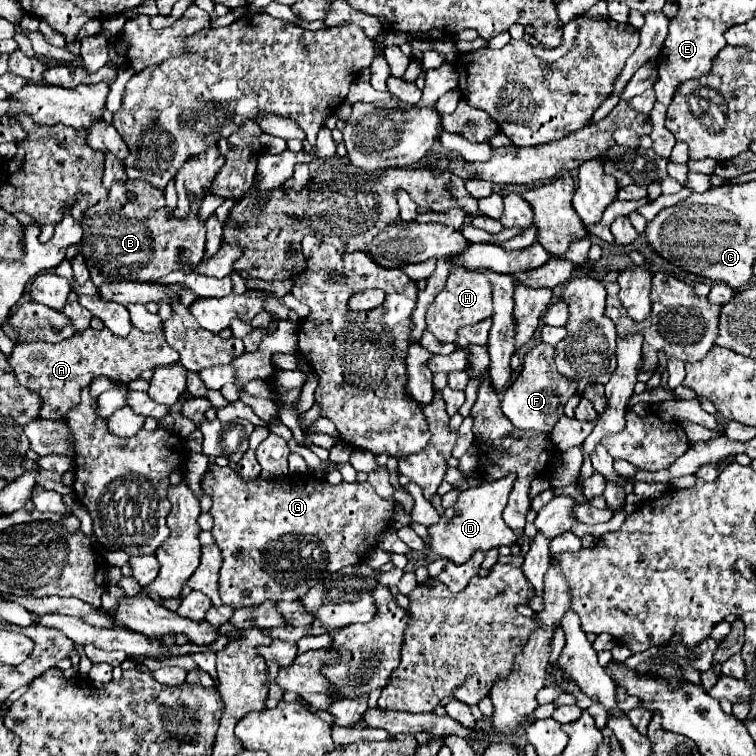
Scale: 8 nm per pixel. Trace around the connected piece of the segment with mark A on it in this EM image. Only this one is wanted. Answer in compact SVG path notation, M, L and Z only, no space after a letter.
M91 327L85 331L77 331L73 337L63 339L59 343L49 343L49 341L17 343L9 355L9 365L17 381L21 383L21 387L41 397L39 417L47 417L47 419L65 417L67 411L77 405L81 391L95 377L107 377L113 381L129 383L147 369L171 365L177 361L179 361L177 351L169 347L161 331L143 333L139 329L133 329L127 337L117 337L109 333L109 329L97 331Z

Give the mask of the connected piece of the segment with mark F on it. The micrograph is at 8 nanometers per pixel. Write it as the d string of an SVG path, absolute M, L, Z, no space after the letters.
M539 343L523 359L523 369L519 377L505 389L501 399L501 411L517 429L533 429L551 433L553 425L563 415L563 407L571 395L577 393L577 385L569 377L561 375L555 367L555 349L553 345Z

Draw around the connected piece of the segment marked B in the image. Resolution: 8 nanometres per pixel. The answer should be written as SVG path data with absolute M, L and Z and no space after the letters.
M127 179L125 185L113 185L109 189L109 197L105 201L99 201L97 205L89 207L83 215L83 239L81 239L81 253L85 257L85 263L91 271L91 281L99 287L107 283L107 273L119 273L117 279L129 277L129 279L159 279L175 269L181 269L185 275L191 273L189 265L181 265L177 259L187 259L189 263L199 263L205 253L205 241L207 241L207 229L205 221L199 219L199 207L201 203L193 201L193 209L189 211L189 217L175 217L169 215L165 205L165 191L149 185L149 181L131 181Z

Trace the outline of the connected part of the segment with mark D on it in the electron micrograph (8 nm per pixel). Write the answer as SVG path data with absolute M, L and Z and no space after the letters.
M513 475L497 479L497 481L489 481L483 483L479 487L471 487L467 491L461 491L455 505L449 507L443 515L441 521L437 525L427 527L429 531L429 543L427 547L439 555L445 557L453 563L465 563L477 549L481 551L489 551L493 547L501 547L501 545L511 545L517 541L513 529L509 529L509 525L503 525L503 509L507 505L507 497L511 493L513 487Z

